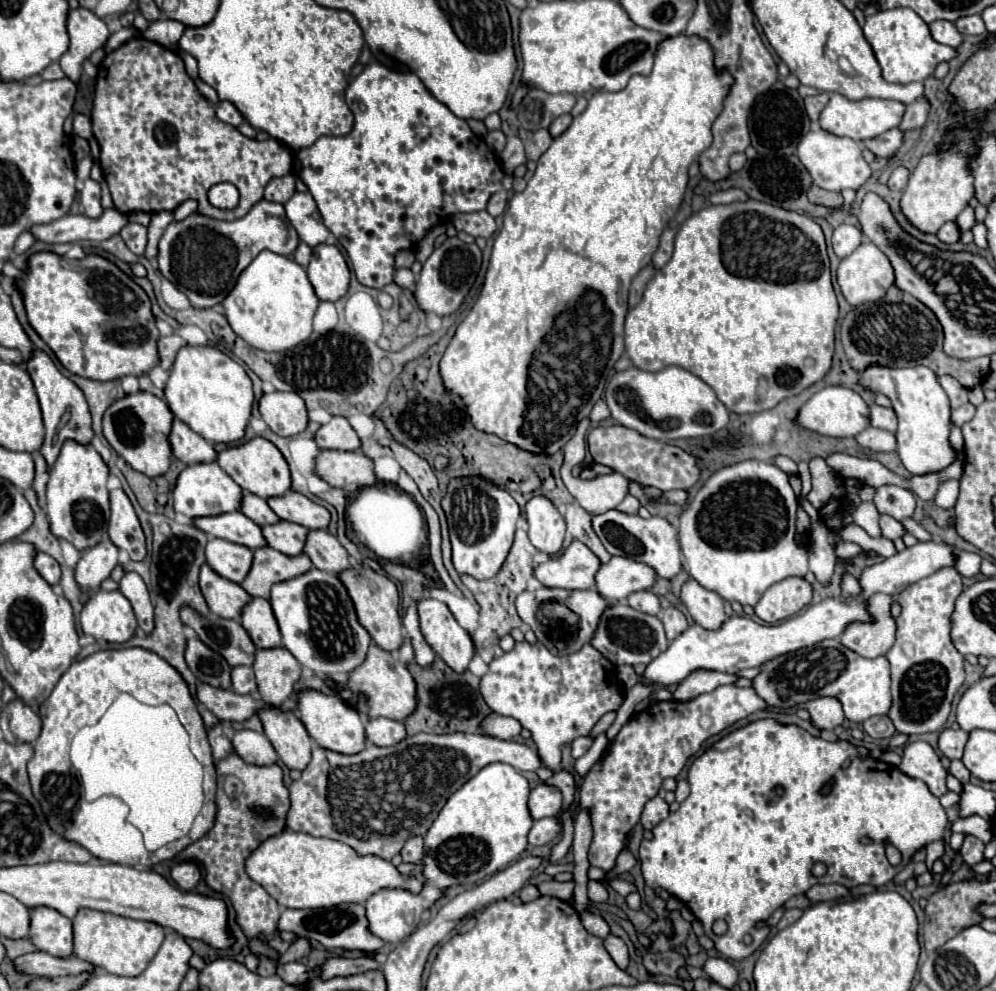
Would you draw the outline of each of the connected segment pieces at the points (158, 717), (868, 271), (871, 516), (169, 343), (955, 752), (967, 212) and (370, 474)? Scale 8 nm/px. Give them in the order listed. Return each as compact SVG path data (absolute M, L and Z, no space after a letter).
M120 648L100 650L86 656L84 660L72 662L70 668L60 676L48 700L40 706L40 718L44 726L34 746L34 758L28 762L28 774L32 792L38 798L50 828L54 828L54 832L58 832L62 838L84 846L104 862L124 866L140 864L150 868L162 860L174 858L188 844L200 840L212 828L216 816L216 770L206 728L186 680L158 654L146 648Z
M860 244L838 266L838 284L852 306L880 300L894 284L894 270L886 254L870 244Z
M872 502L864 504L864 512L855 512L854 523L864 528L870 536L880 536L878 528L878 510L874 508Z
M176 334L160 338L160 342L158 342L160 366L166 368L166 370L170 370L172 364L174 364L174 358L176 358L176 354L178 354L178 350L180 350L182 346L186 346L186 340L182 340L182 338L176 336Z
M952 728L942 730L942 734L940 734L940 738L938 738L938 748L940 748L940 752L942 752L948 760L960 758L962 752L964 752L966 736L968 736L968 732L964 732L964 730L952 730Z
M966 206L962 212L960 212L960 216L956 218L956 224L958 224L958 228L964 232L964 230L970 230L974 224L976 224L976 218L974 218L974 208L972 206Z
M322 450L316 460L316 472L330 486L344 488L346 484L356 484L358 488L374 486L378 482L374 474L374 462L366 454Z

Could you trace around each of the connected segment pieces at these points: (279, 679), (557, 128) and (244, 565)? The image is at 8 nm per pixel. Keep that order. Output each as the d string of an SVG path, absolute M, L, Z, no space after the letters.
M268 648L256 650L254 674L258 682L260 698L270 706L280 706L294 688L294 682L300 678L302 664L286 648Z
M562 114L562 116L558 116L558 118L550 124L550 134L552 134L552 136L560 136L560 134L570 126L570 120L572 120L570 114Z
M210 538L206 544L206 562L222 578L242 584L252 568L252 550L222 538Z

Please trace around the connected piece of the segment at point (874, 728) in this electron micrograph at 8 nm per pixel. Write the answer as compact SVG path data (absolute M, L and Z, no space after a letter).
M872 716L862 726L864 726L864 732L870 734L872 738L876 738L876 740L890 738L896 732L896 728L894 728L894 724L888 716Z

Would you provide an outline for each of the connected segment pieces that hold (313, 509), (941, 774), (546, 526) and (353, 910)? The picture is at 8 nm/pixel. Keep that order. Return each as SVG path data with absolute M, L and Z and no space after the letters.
M292 490L284 496L270 498L268 504L282 520L306 526L308 530L326 530L330 524L330 512L324 506Z
M928 742L906 744L902 764L898 768L912 778L924 780L934 796L944 796L948 792L946 770Z
M534 496L526 502L526 520L530 542L544 554L556 554L564 542L564 516L546 496Z
M340 904L334 908L326 908L326 910L292 910L292 908L286 908L280 914L278 930L280 932L282 930L294 932L296 936L306 936L310 940L320 942L328 950L342 948L342 950L378 952L384 946L384 942L380 938L376 938L374 934L370 934L370 930L366 928L366 910L362 904Z

